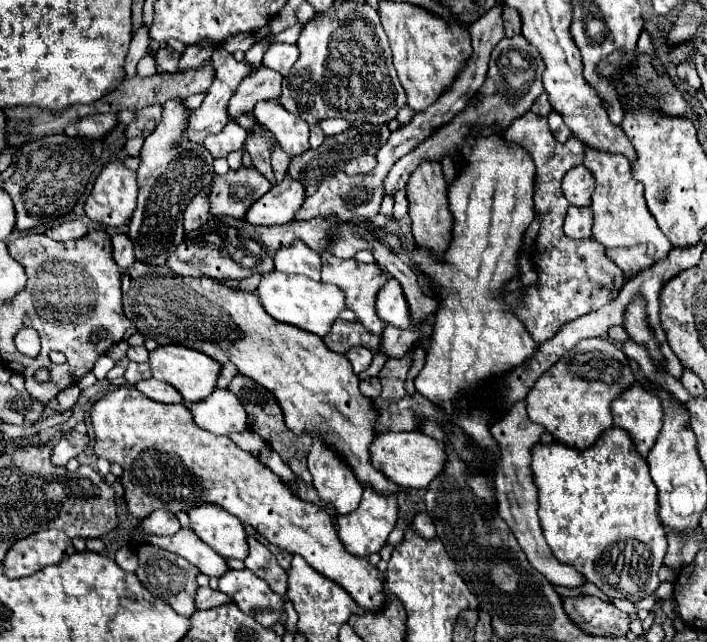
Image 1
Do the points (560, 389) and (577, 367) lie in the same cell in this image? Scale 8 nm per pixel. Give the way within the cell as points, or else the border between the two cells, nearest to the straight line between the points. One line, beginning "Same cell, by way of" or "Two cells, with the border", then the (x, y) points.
Same cell, by way of (567, 378)

